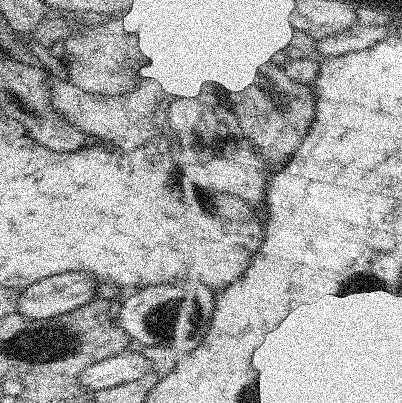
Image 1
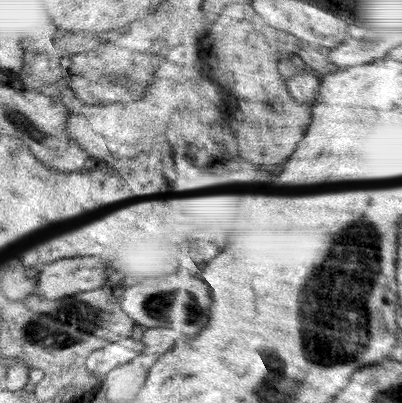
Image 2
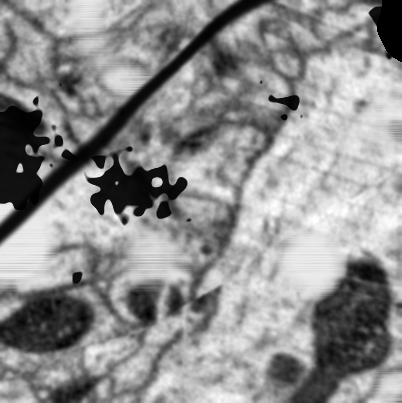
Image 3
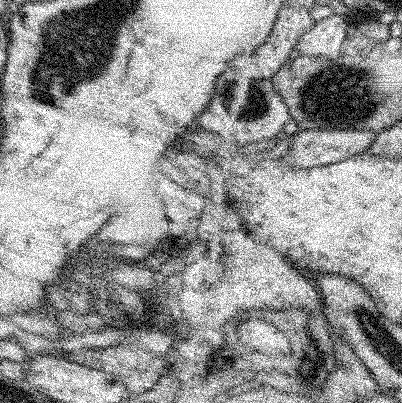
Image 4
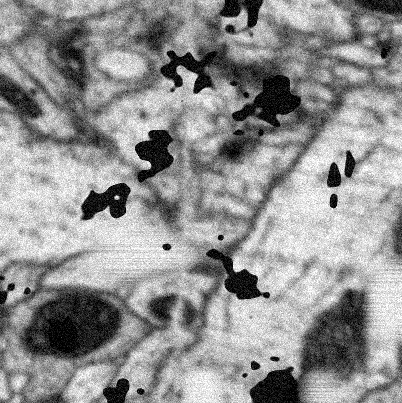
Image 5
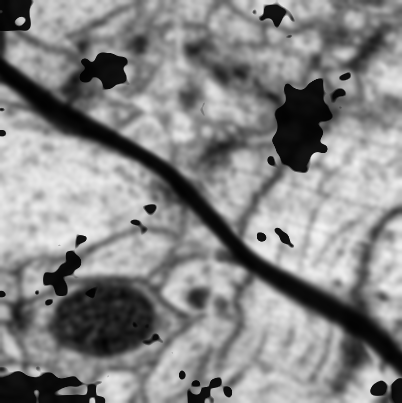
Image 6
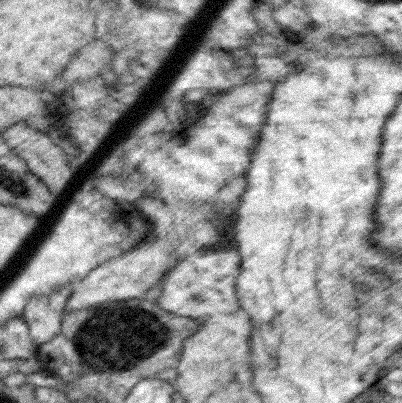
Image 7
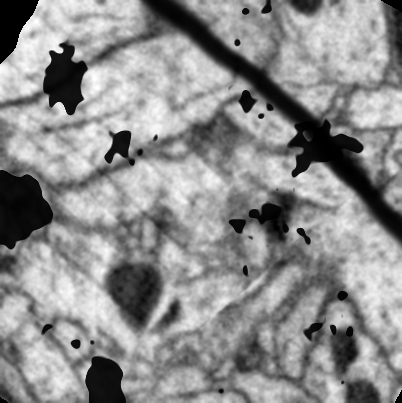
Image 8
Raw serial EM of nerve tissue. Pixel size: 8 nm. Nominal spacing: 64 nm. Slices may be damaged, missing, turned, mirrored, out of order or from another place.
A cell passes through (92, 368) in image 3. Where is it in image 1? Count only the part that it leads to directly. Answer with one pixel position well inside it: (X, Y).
(129, 366)

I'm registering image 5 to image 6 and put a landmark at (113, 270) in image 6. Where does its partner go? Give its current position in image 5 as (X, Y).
(88, 278)

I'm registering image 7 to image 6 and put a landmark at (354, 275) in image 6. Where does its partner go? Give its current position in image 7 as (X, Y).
(380, 186)

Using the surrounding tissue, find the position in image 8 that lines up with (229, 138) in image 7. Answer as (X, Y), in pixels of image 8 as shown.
(138, 188)

